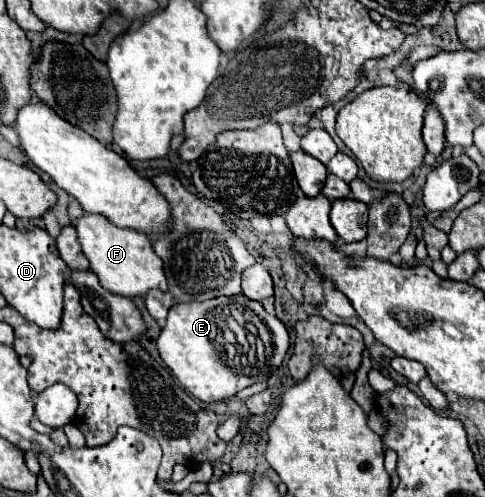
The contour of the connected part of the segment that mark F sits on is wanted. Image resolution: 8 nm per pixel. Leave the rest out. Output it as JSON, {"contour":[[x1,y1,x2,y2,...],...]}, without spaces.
{"contour":[[83,215,75,227,79,233,79,245,91,263,91,271,99,277,99,283,109,293,121,297,145,297,149,289,167,291,163,261,153,251,151,239,147,235,121,229,101,215]]}

